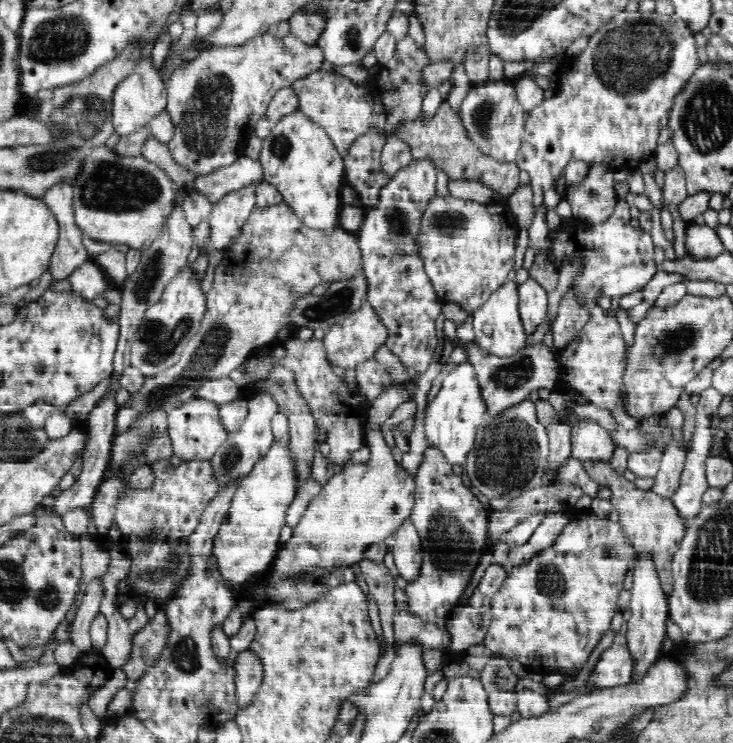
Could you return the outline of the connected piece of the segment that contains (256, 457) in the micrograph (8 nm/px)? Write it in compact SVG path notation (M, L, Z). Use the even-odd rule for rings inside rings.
M259 393L247 404L246 418L238 432L228 434L220 450L208 460L210 465L210 480L214 481L216 494L225 492L230 485L236 486L250 471L253 466L266 454L275 440L271 418L277 413L276 403L268 393Z

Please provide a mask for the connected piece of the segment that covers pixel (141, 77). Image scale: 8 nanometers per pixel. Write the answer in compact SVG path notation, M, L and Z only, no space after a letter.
M150 58L144 59L140 64L136 64L130 74L116 87L113 96L112 124L114 132L128 135L136 132L140 126L150 122L152 118L158 116L162 111L166 111L167 88L163 77L159 71L152 67Z

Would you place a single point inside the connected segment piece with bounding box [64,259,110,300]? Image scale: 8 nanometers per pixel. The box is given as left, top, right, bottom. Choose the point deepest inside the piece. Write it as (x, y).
(86, 280)

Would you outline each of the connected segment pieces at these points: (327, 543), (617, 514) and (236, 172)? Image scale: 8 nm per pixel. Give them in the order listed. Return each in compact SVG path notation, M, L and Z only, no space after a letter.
M374 430L365 440L370 449L370 458L364 463L346 464L337 468L334 476L323 484L321 493L308 506L300 522L293 528L291 539L283 544L278 551L275 562L271 566L273 574L300 574L310 566L351 566L359 563L364 556L364 550L374 543L390 542L395 530L410 516L414 506L415 477L411 477L404 468L396 462L392 449L380 434Z
M584 460L584 468L596 481L598 486L606 486L611 490L610 502L614 509L614 518L620 523L628 543L633 548L635 559L650 559L658 573L658 581L662 592L669 596L674 590L672 572L673 554L679 549L686 534L690 520L684 518L672 498L660 496L653 490L640 490L635 482L618 474L606 460Z
M241 156L229 166L216 168L208 174L196 174L192 186L197 194L215 205L228 194L262 180L263 171L259 160Z

